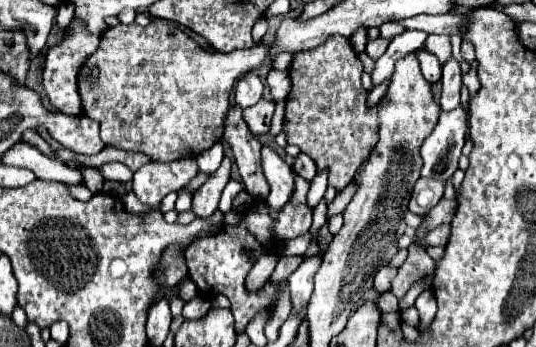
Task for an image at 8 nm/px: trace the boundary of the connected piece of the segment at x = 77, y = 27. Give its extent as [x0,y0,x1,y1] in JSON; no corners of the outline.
[42,20,100,116]

